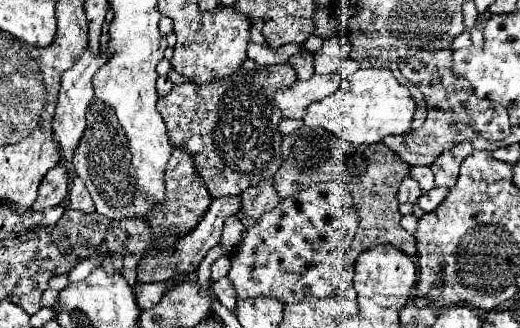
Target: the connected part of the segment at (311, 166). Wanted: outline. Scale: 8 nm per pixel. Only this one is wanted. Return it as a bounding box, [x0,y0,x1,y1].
[275,125,415,257]

